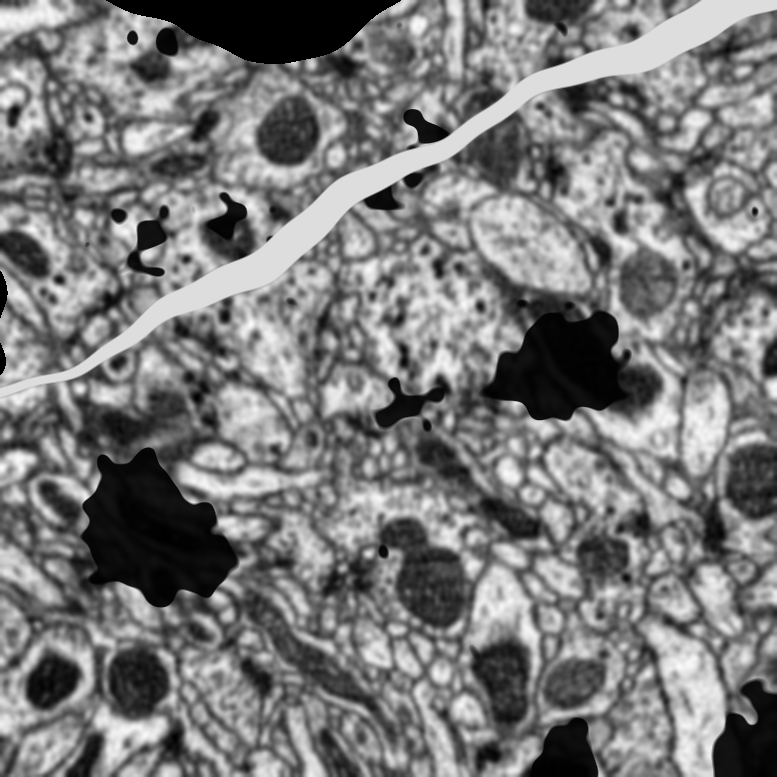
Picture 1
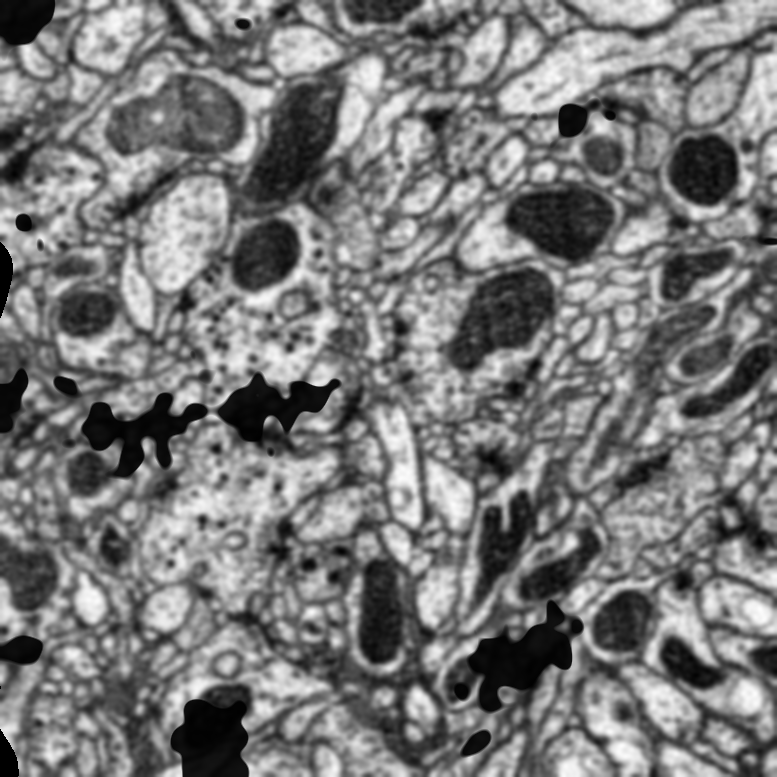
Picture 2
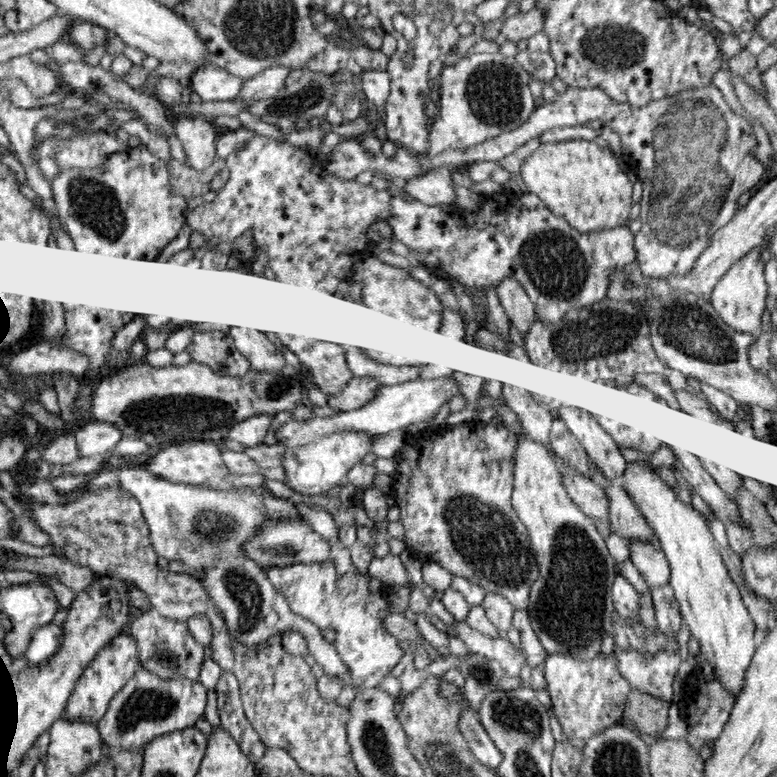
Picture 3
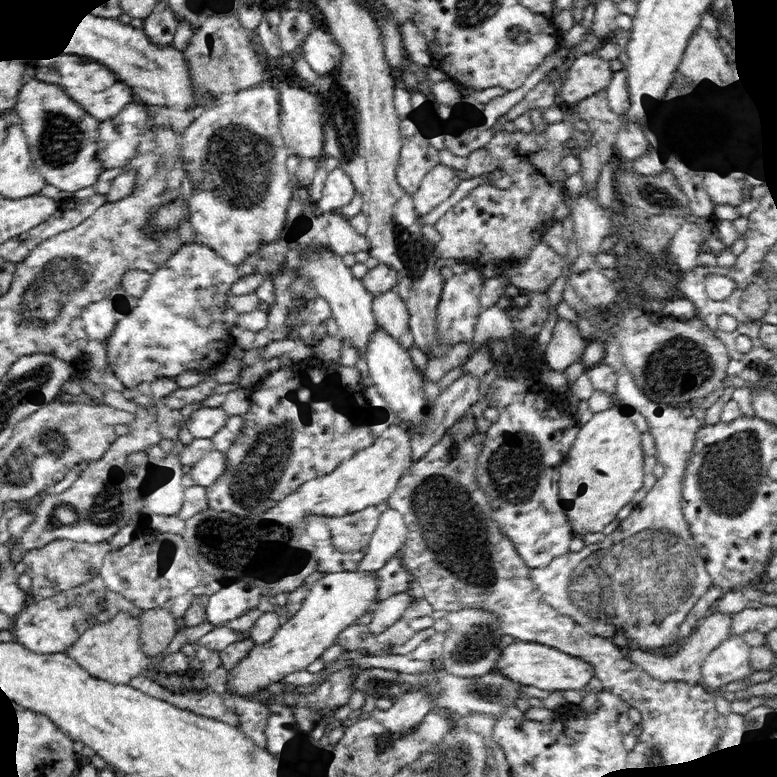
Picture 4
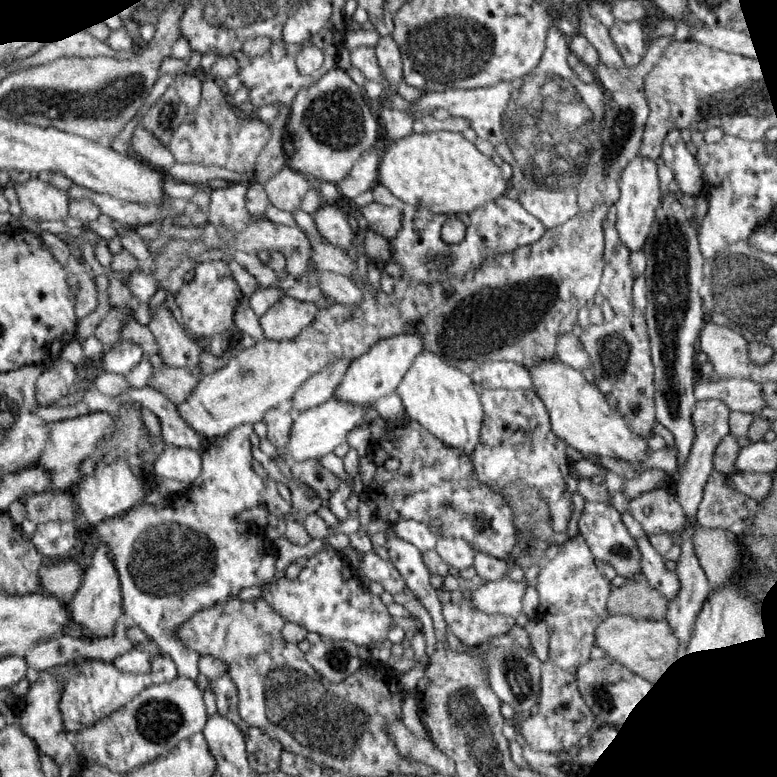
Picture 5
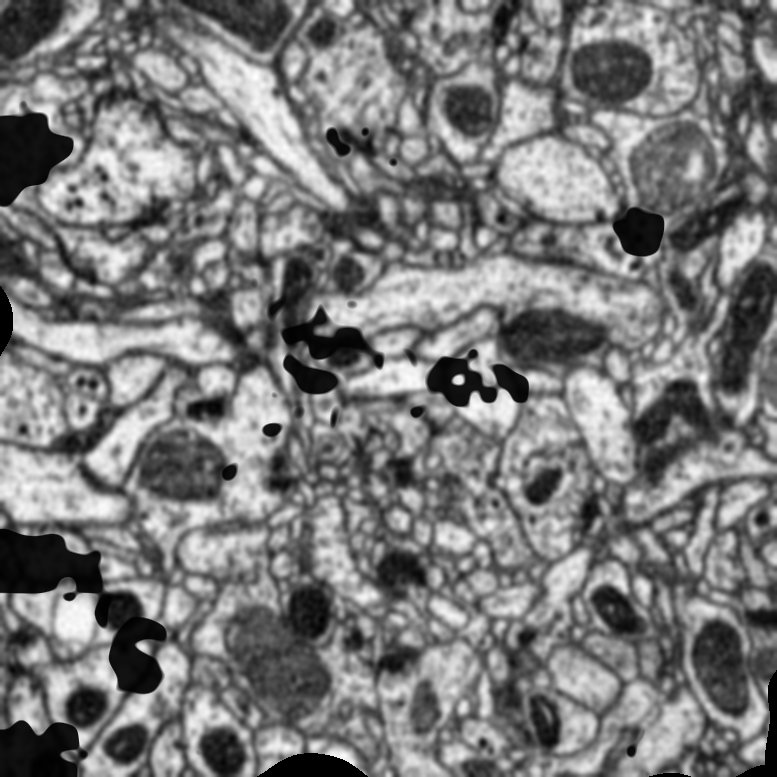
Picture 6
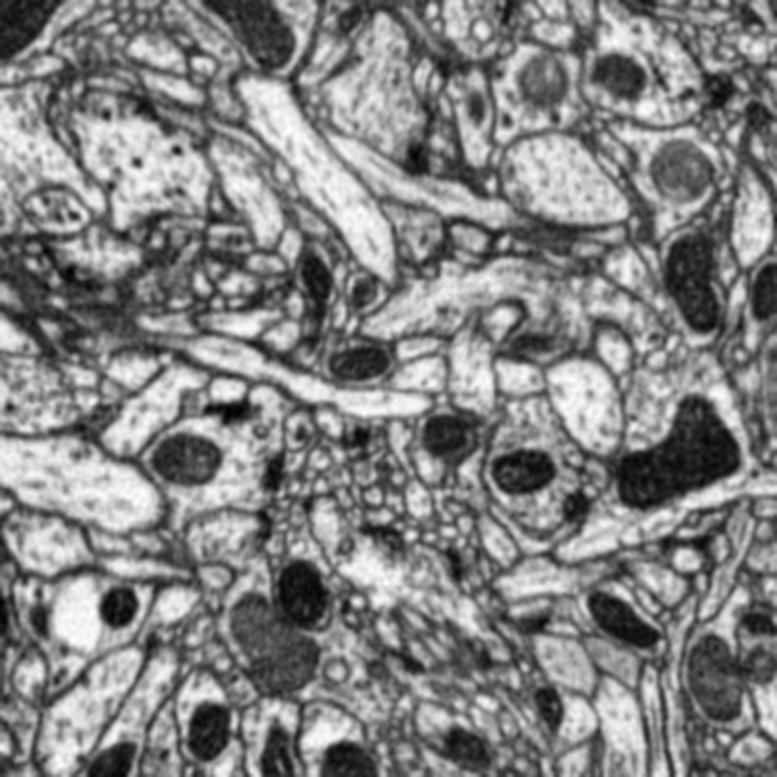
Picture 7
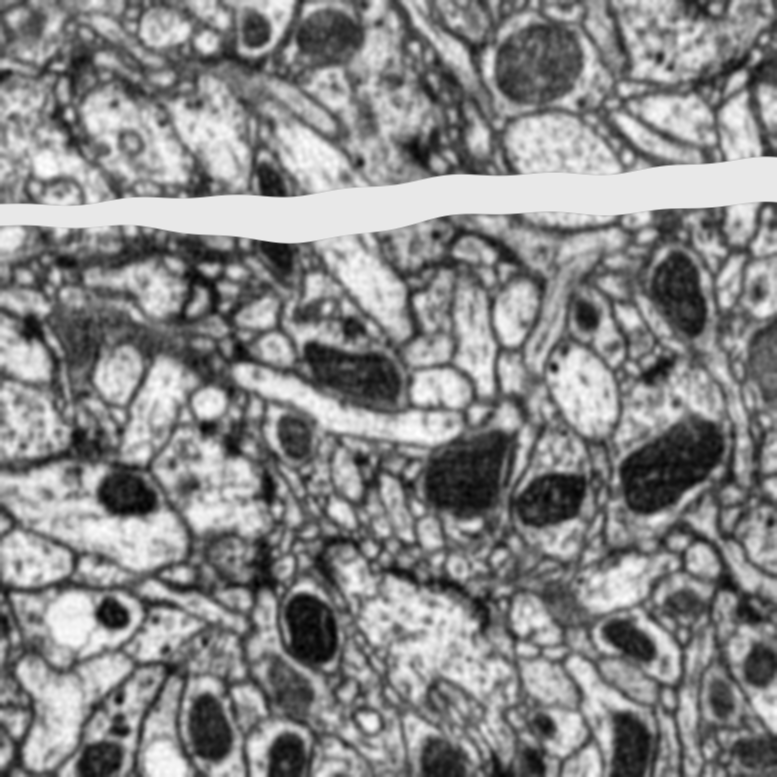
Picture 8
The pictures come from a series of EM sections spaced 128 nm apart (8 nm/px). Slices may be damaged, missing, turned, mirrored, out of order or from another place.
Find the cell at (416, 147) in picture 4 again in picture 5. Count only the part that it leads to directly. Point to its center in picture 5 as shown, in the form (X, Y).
(176, 384)

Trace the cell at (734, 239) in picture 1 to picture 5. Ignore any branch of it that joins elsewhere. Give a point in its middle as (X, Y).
(628, 37)

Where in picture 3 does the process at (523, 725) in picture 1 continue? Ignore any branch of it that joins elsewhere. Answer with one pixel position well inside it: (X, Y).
(572, 608)

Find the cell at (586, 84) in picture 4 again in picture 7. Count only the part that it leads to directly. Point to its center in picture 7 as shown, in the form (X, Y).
(152, 49)

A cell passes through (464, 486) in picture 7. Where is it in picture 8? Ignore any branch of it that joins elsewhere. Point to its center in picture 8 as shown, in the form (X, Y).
(529, 618)

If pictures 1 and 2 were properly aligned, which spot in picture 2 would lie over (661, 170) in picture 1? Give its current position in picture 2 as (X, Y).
(89, 105)

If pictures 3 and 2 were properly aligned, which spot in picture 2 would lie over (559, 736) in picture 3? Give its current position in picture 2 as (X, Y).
(683, 233)

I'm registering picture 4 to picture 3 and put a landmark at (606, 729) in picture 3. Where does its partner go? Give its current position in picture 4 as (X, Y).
(123, 591)

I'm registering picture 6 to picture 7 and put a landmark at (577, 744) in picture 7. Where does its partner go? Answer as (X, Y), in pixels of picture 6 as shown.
(573, 745)

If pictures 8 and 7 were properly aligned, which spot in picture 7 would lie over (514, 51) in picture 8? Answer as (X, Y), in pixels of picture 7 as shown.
(517, 63)

